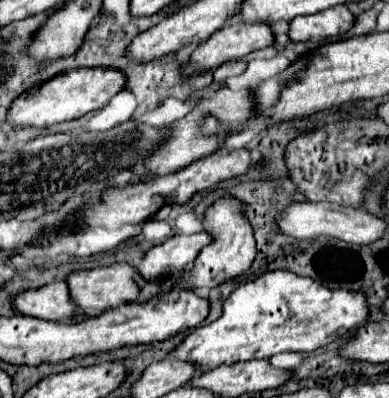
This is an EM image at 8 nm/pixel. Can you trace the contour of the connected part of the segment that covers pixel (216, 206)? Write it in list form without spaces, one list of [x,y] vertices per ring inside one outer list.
[[[222,196],[212,202],[212,206],[204,212],[204,230],[212,236],[212,242],[200,250],[196,264],[190,272],[184,272],[182,286],[190,284],[190,288],[216,288],[218,284],[246,272],[256,256],[256,244],[252,226],[244,216],[244,204],[234,196]]]

